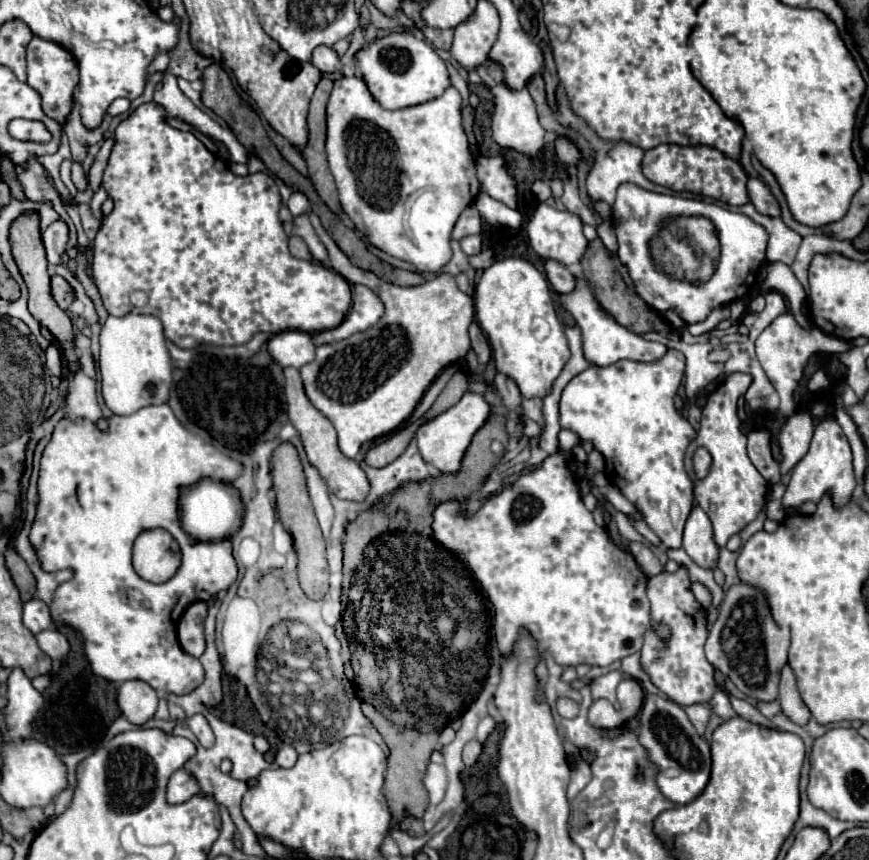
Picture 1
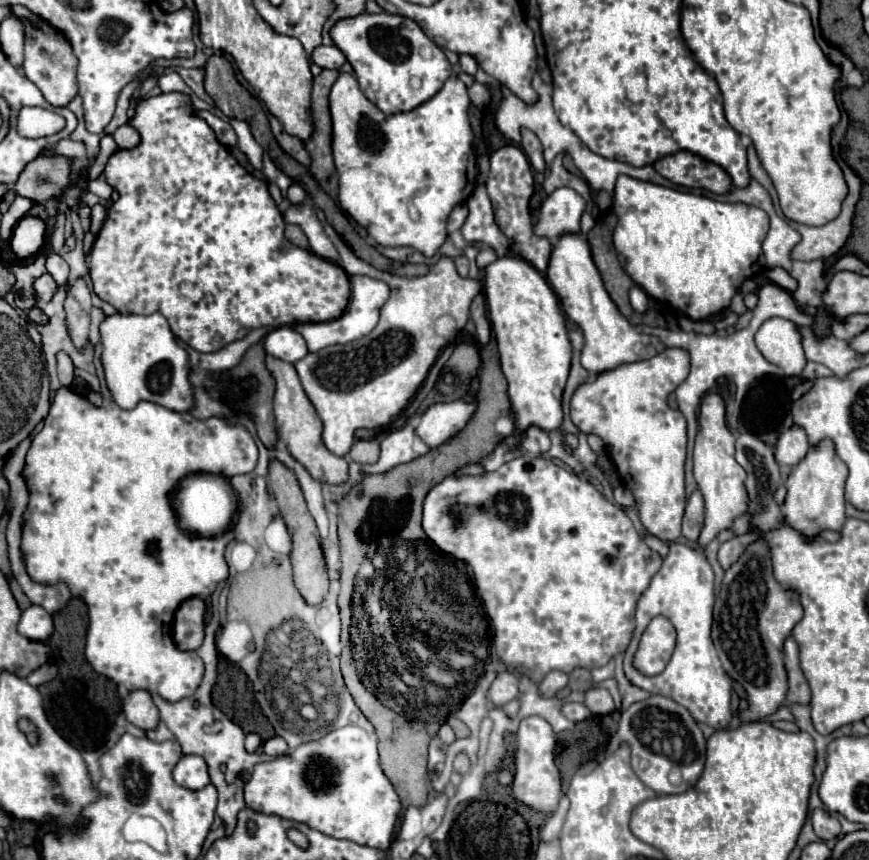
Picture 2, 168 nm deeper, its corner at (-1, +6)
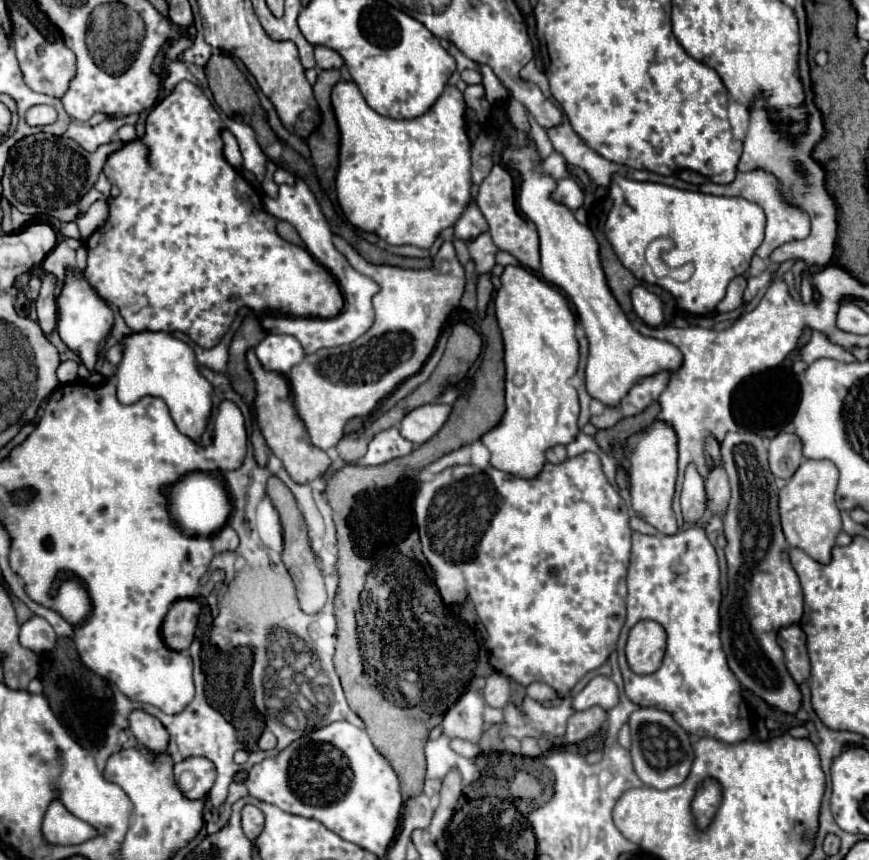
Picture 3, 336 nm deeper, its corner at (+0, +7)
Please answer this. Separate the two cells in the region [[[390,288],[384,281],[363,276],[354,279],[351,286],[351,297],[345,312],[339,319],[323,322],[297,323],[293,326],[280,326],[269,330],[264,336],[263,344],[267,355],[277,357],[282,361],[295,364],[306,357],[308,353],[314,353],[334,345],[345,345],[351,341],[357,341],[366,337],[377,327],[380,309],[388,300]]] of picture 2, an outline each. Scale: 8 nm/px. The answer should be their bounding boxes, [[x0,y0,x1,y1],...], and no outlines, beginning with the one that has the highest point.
[[293,276,390,353],[263,326,308,364]]

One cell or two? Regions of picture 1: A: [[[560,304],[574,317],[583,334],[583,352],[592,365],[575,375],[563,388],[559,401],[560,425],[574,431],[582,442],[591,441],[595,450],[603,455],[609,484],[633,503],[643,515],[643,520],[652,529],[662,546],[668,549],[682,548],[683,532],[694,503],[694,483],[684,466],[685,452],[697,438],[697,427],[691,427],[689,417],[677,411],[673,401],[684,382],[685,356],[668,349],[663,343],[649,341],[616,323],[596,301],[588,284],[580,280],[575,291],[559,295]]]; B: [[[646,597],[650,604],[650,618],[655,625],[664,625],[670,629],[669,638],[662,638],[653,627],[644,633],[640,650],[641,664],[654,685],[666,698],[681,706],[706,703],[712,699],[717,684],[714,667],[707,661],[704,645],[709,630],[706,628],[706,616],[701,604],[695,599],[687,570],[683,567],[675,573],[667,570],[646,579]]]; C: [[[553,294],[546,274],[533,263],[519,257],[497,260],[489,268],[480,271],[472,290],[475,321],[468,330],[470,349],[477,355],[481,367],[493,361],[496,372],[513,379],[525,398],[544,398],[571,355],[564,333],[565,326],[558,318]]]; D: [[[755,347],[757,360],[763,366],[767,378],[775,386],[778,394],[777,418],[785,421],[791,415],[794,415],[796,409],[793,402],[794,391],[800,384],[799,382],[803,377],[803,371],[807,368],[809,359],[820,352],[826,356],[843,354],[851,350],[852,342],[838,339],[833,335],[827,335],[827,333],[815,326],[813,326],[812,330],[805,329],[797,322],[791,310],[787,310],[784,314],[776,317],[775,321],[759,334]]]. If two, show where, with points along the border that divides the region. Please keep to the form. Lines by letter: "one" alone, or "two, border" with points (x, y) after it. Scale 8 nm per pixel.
A: two, border (668, 349), (654, 362), (621, 359), (605, 366), (592, 364)
B: one
C: two, border (476, 321), (489, 344), (492, 360)
D: one

